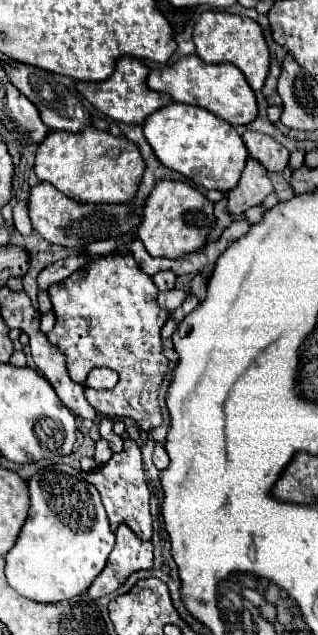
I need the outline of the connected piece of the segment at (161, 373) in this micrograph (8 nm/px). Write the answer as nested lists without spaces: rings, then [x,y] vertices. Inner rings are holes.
[[[128,253],[92,255],[94,261],[72,273],[66,281],[48,289],[54,305],[56,325],[46,335],[52,345],[66,357],[68,375],[84,385],[90,369],[108,367],[120,375],[114,389],[98,391],[84,387],[88,403],[102,415],[134,417],[142,435],[162,423],[158,391],[168,371],[168,359],[162,351],[160,329],[170,313],[160,309],[154,297],[158,289],[150,275],[138,269],[138,263]]]

